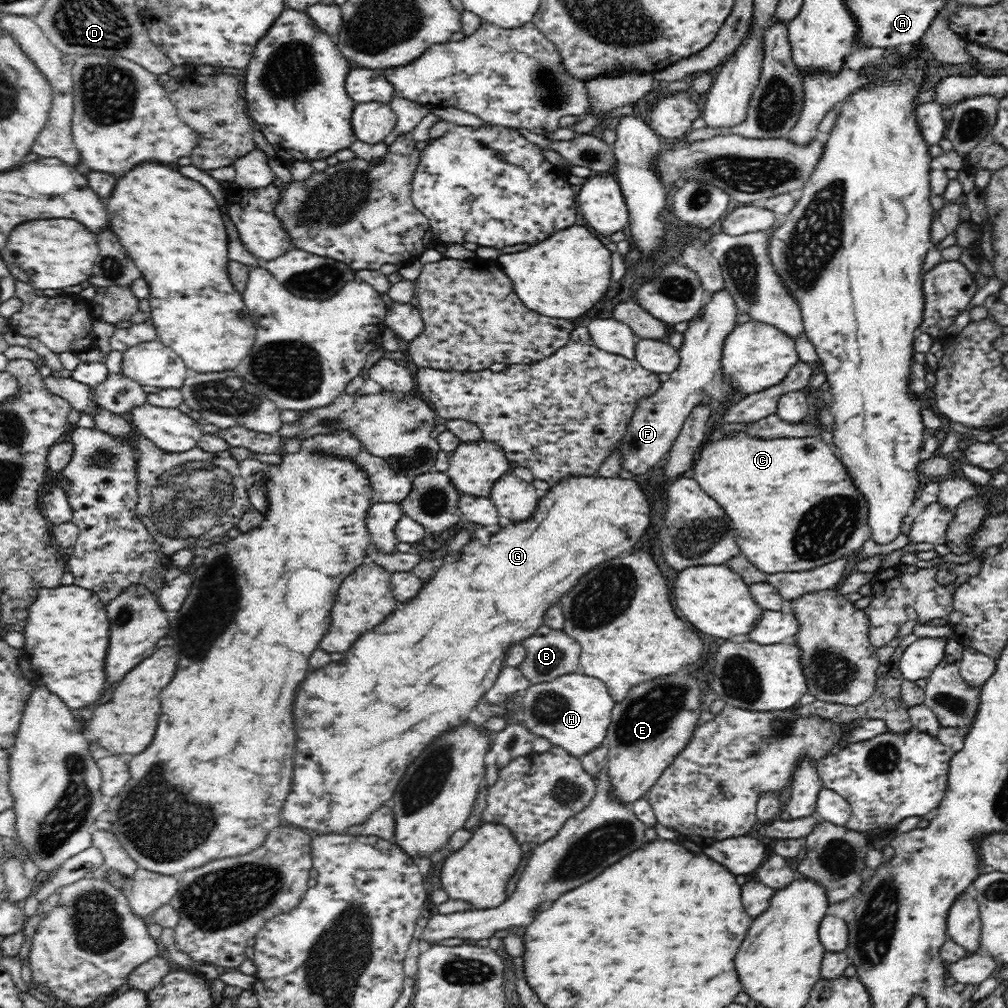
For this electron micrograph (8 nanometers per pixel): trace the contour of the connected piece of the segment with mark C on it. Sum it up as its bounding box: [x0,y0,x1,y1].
[691,433,871,574]

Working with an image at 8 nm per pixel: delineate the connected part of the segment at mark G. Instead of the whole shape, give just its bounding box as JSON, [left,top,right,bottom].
[281,475,652,835]

